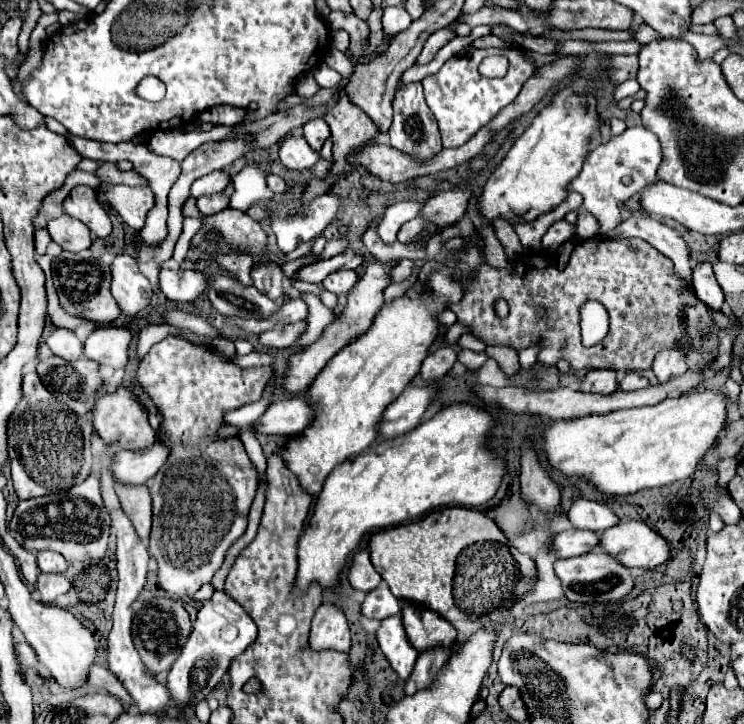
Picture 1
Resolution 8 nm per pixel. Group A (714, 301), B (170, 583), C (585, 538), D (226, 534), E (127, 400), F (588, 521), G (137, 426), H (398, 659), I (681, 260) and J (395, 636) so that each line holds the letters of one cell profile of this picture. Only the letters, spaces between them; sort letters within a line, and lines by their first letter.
A
B D
C
E G
F
H J
I

